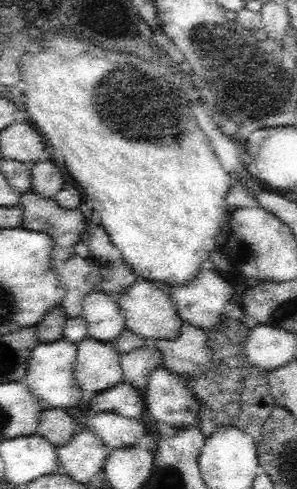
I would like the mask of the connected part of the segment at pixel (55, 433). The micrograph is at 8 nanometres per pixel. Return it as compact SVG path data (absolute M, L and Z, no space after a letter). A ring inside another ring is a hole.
M44 409L36 435L46 437L56 447L62 447L72 441L74 427L76 427L74 419L66 413L66 409L50 409L50 411Z

